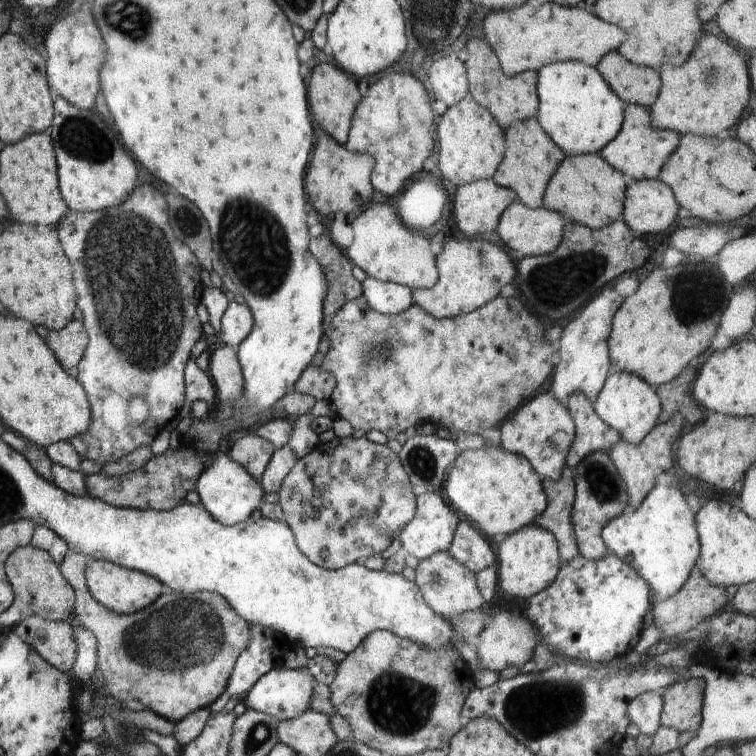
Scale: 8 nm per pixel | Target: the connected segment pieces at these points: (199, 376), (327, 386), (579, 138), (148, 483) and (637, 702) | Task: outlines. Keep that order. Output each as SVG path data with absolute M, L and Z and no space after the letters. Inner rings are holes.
M191 358L186 363L184 382L186 386L186 404L184 404L182 415L189 414L190 407L196 400L206 402L209 413L217 406L213 381L208 375L208 371L200 370L196 364L196 358Z
M309 367L295 384L296 392L312 396L316 401L332 399L334 388L336 388L334 374L321 367Z
M578 61L547 64L537 70L537 95L539 98L539 109L536 116L538 122L566 155L600 153L620 132L626 103L618 98L610 85L600 76L596 67Z
M183 443L178 450L166 450L162 454L153 455L142 468L122 476L106 476L102 472L84 476L84 486L88 495L102 500L116 508L130 510L166 511L173 509L184 500L190 490L195 489L196 481L204 470L204 452L196 448L184 447Z
M643 692L628 704L628 718L644 736L652 736L660 725L664 698L661 693Z

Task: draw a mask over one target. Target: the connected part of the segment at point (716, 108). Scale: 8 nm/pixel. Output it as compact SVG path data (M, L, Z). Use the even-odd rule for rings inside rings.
M712 34L703 35L696 46L692 56L684 66L663 64L658 69L661 78L661 88L656 102L650 107L651 123L658 130L671 130L676 134L694 134L707 137L722 136L724 130L728 130L736 120L740 118L746 102L750 99L751 82L746 56Z

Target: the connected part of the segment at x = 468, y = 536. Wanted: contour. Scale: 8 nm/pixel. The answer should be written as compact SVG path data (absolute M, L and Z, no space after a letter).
M459 520L447 552L474 573L496 564L496 556L486 539L466 520Z

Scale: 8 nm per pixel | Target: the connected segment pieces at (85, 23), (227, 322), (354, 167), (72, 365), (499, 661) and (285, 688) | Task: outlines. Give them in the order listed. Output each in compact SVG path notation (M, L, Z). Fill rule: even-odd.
M78 10L66 14L48 32L45 47L48 86L52 93L82 110L95 110L94 100L101 90L100 68L105 62L106 47L98 26L94 24L93 11Z
M229 302L221 318L218 338L224 345L237 348L250 334L254 326L254 316L245 303Z
M320 132L318 144L315 144L312 160L306 172L306 194L318 214L349 214L363 206L374 191L371 184L375 160L368 153L350 152L338 144L331 136Z
M72 319L60 330L49 330L46 344L52 348L64 370L76 371L77 364L82 360L89 336L83 322Z
M498 612L491 617L480 634L478 644L478 660L480 666L486 670L501 672L509 666L520 668L526 662L534 658L534 650L541 639L538 637L532 622L528 618L510 616L508 612Z
M278 665L252 685L252 690L245 694L243 701L248 709L252 708L268 716L274 716L278 721L298 718L300 714L310 709L316 681L307 666L289 669Z

